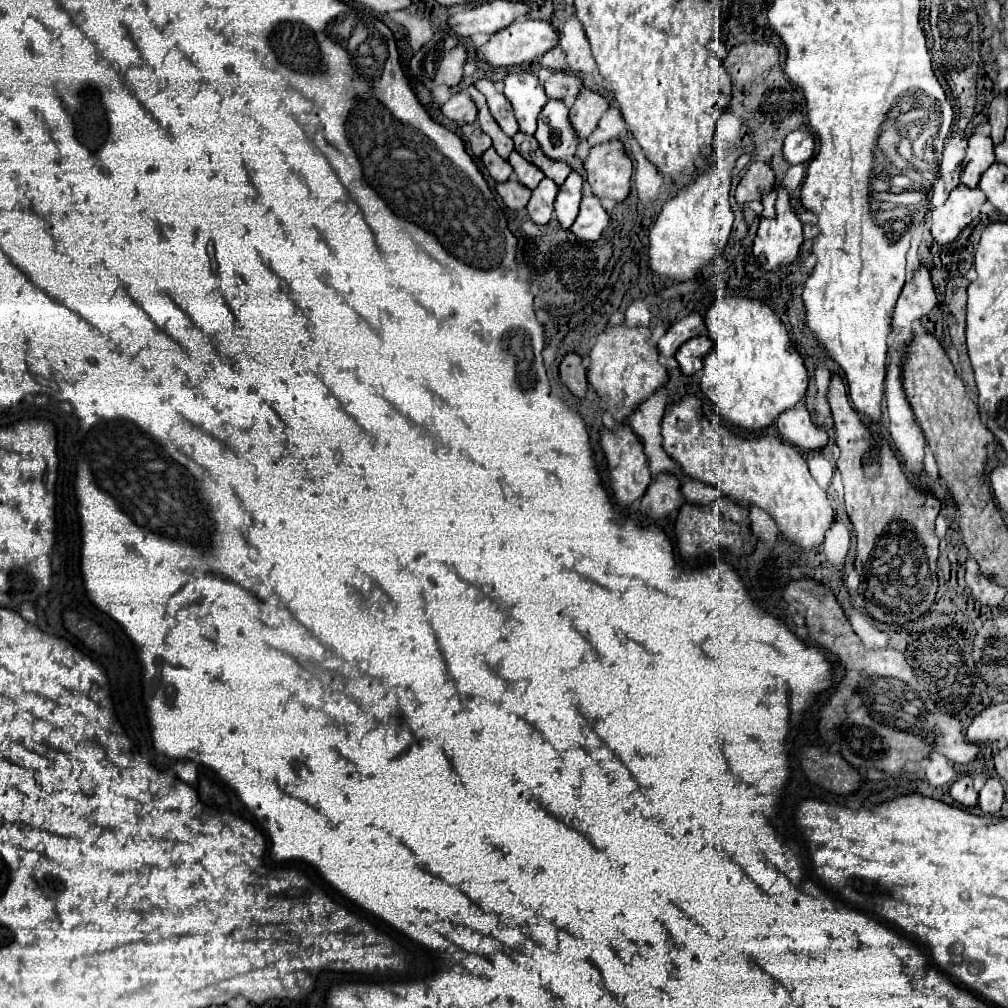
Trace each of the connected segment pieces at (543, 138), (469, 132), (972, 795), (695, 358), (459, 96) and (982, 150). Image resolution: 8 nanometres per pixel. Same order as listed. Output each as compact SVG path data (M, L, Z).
M550 99L540 117L538 129L534 133L542 151L552 159L570 159L576 153L578 139L576 131L568 119L568 107L562 99Z
M462 125L462 133L470 141L470 147L472 147L474 155L482 155L492 145L488 135L484 135L478 125Z
M966 775L962 779L956 779L950 787L950 795L954 797L956 803L964 805L964 807L974 807L978 803L978 793L972 787L972 779Z
M700 335L700 337L694 337L694 339L686 341L676 353L676 361L678 361L682 373L684 375L694 375L696 371L700 371L702 361L710 353L710 349L712 349L712 341L706 335Z
M458 91L458 93L454 93L454 95L442 105L442 113L444 113L448 119L456 121L456 123L474 123L474 121L476 121L476 115L478 115L476 105L474 105L474 101L470 99L468 91Z
M974 133L968 139L968 149L966 149L966 157L962 161L962 175L960 181L966 187L978 187L982 173L994 163L994 145L992 139L982 135L982 133Z

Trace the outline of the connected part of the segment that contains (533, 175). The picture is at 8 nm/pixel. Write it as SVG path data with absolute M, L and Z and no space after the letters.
M512 151L512 155L508 157L508 161L510 161L510 165L514 167L516 179L518 179L522 185L526 185L528 189L534 189L534 187L544 179L544 173L542 173L536 165L528 163L526 159L522 159L522 155L520 155L518 151Z

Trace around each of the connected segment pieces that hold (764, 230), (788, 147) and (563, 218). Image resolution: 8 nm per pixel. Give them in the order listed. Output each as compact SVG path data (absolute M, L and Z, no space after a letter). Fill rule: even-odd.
M774 185L768 195L762 199L764 211L760 215L760 227L758 235L754 239L754 259L764 267L764 269L778 269L782 265L792 263L798 257L798 249L802 245L802 223L796 217L796 211L790 203L790 195L784 187Z
M792 131L784 141L784 157L790 163L806 163L814 155L816 141L808 131Z
M572 171L568 175L568 179L560 185L560 191L558 191L558 197L554 203L556 217L564 229L570 229L578 215L580 191L582 191L582 177L576 171Z

